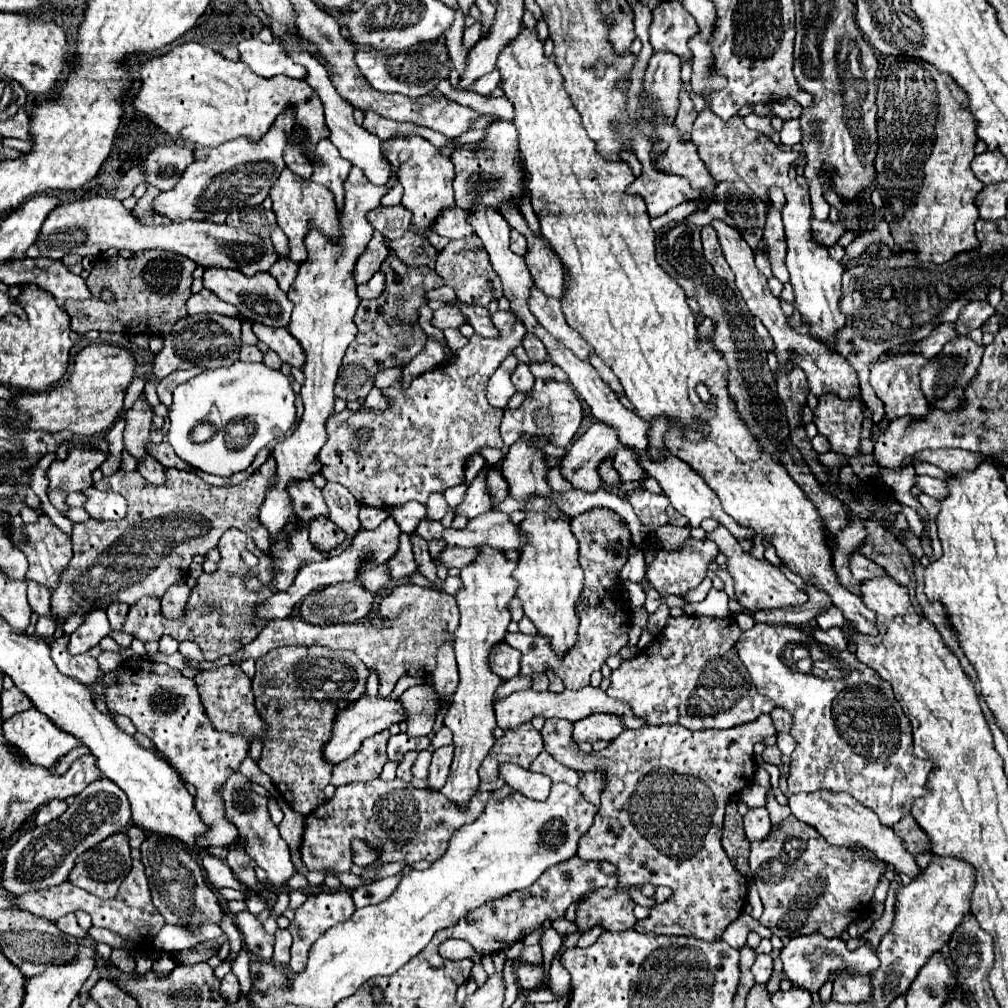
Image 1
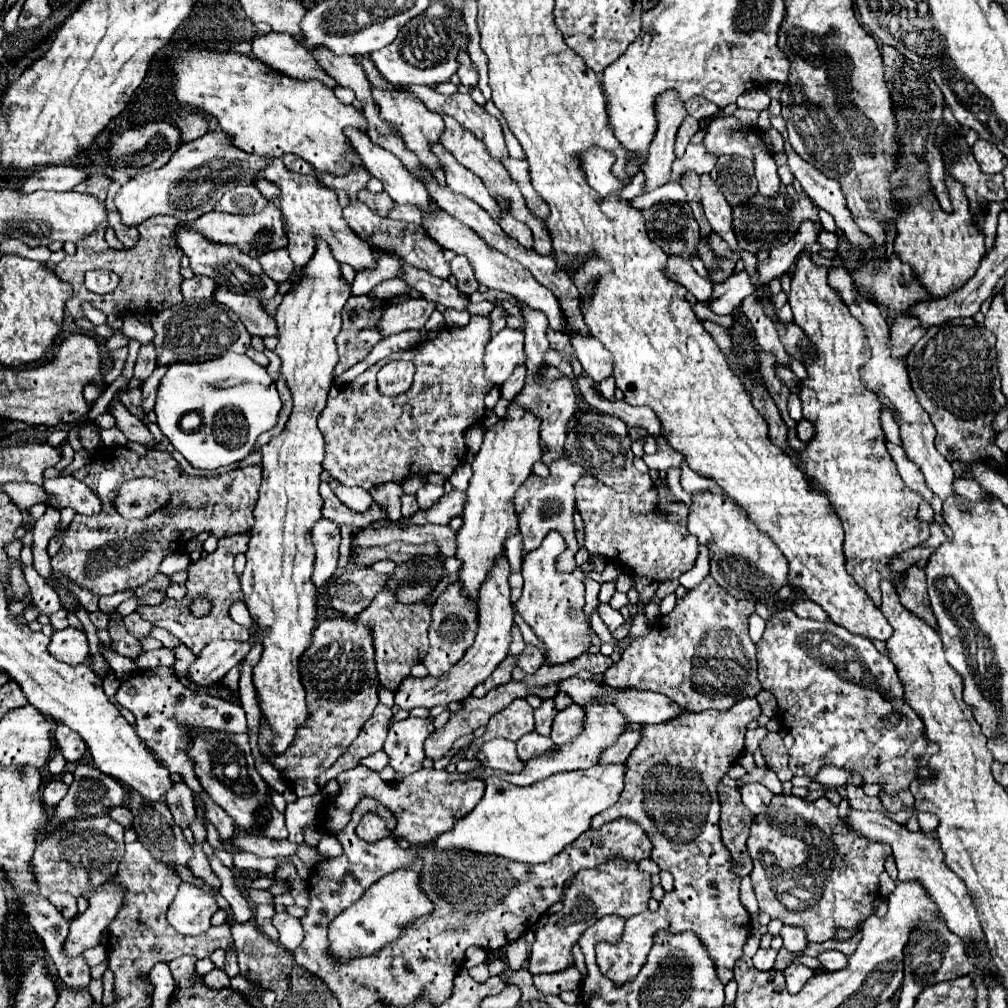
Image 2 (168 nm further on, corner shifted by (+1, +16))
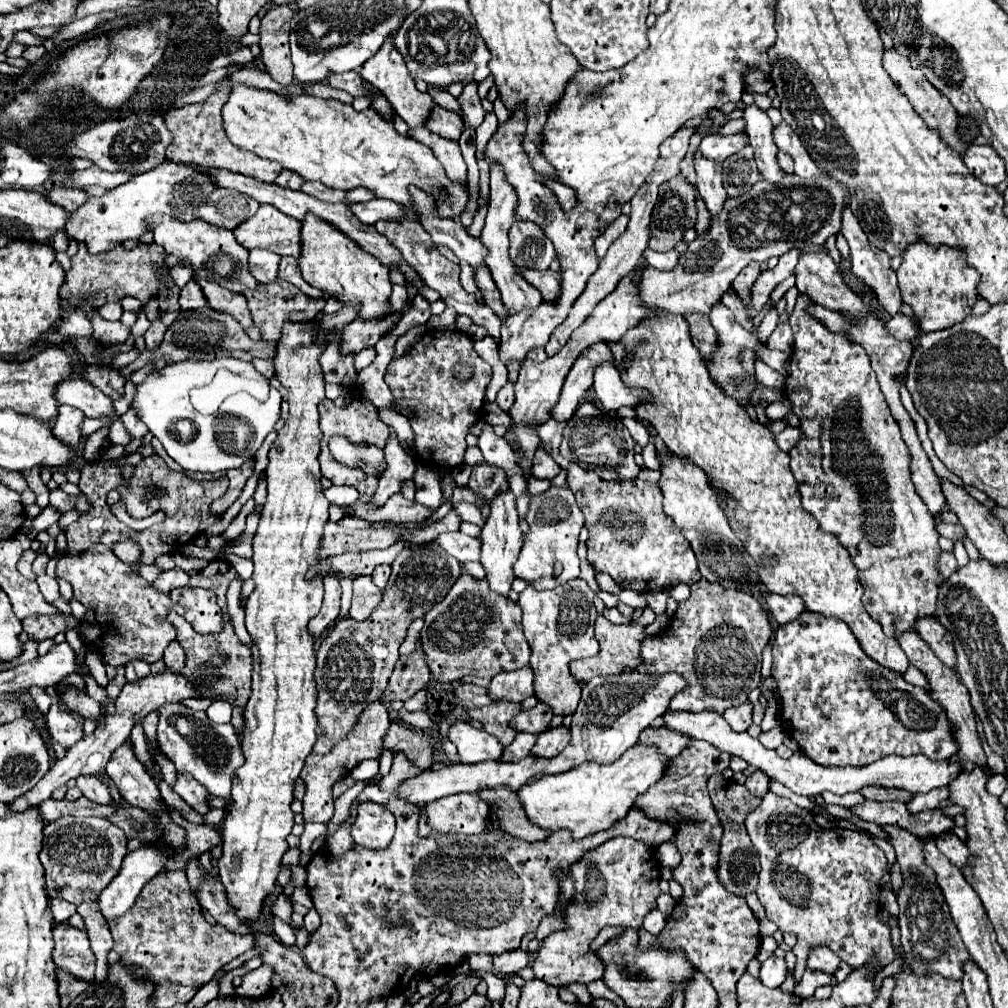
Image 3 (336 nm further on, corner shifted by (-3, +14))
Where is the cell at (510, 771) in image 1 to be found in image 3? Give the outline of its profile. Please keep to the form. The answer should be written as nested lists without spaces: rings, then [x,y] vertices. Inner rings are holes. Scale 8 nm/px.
[[[458,720],[448,738],[456,744],[462,764],[478,764],[486,760],[500,760],[504,746],[484,730],[472,728],[468,722]]]

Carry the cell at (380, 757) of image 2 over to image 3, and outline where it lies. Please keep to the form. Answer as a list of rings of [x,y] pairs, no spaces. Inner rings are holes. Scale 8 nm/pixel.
[[[362,760],[352,772],[350,776],[354,780],[368,780],[368,778],[374,778],[378,774],[378,760]]]

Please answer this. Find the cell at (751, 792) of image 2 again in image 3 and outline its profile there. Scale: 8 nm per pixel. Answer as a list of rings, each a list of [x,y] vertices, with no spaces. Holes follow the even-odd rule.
[[[758,770],[758,772],[754,772],[752,776],[746,778],[746,784],[744,784],[744,786],[746,786],[754,796],[764,798],[766,792],[768,792],[768,778],[766,778],[766,774],[762,774],[762,772]]]

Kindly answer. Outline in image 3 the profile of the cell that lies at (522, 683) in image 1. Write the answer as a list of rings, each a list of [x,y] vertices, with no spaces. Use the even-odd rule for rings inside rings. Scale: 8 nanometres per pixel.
[[[520,668],[512,672],[500,672],[490,682],[492,700],[510,700],[522,702],[534,694],[534,672],[532,668]]]

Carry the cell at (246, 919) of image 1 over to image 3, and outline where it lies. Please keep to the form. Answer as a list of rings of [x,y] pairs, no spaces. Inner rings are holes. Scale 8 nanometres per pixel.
[[[272,916],[272,928],[274,928],[276,938],[282,944],[286,944],[286,946],[292,946],[294,944],[294,930],[292,930],[292,926],[288,922],[280,920],[278,916]]]

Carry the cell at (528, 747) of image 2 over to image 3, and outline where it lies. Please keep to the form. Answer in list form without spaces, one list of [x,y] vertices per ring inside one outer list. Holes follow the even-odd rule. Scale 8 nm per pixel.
[[[520,732],[520,734],[514,738],[514,742],[512,742],[510,746],[506,746],[506,750],[504,750],[504,754],[502,754],[502,760],[504,760],[504,762],[518,762],[518,760],[530,756],[530,754],[532,754],[532,748],[534,748],[534,744],[536,744],[536,738],[538,738],[536,734]]]

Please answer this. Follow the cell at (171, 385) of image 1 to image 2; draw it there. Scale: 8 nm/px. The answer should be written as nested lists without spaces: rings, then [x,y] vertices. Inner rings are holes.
[[[156,366],[156,370],[152,372],[152,376],[148,376],[140,387],[142,390],[142,408],[145,414],[154,408],[154,400],[156,400],[156,388],[158,388],[158,380],[160,376],[166,374],[164,366]]]

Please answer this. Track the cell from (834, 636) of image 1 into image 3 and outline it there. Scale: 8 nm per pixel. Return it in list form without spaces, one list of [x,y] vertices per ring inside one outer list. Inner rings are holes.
[[[768,594],[766,596],[766,610],[770,612],[770,616],[778,624],[788,624],[794,618],[798,618],[798,614],[802,614],[806,610],[806,606],[804,606],[802,598],[798,598],[798,596]]]

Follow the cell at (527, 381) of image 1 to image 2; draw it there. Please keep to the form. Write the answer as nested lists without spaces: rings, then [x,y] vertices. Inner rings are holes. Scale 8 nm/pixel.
[[[518,366],[518,368],[514,370],[514,374],[510,376],[510,380],[506,380],[506,384],[502,384],[502,386],[500,386],[500,394],[502,394],[502,398],[512,400],[512,398],[522,390],[524,378],[526,378],[526,368]]]

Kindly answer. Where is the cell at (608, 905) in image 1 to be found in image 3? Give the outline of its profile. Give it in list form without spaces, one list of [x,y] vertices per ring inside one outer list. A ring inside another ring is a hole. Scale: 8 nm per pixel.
[[[614,838],[594,848],[590,854],[586,854],[586,858],[582,858],[582,862],[570,866],[570,876],[574,880],[574,898],[568,902],[564,912],[564,930],[546,936],[542,940],[540,950],[534,954],[532,970],[536,978],[552,986],[562,986],[568,982],[588,984],[592,980],[602,978],[602,962],[598,962],[598,958],[594,958],[594,954],[590,952],[590,942],[598,936],[598,932],[604,926],[622,926],[622,928],[632,926],[636,930],[642,926],[646,912],[656,906],[656,898],[660,896],[660,888],[658,888],[660,866],[654,858],[656,852],[652,848],[646,848],[646,844],[632,838]]]

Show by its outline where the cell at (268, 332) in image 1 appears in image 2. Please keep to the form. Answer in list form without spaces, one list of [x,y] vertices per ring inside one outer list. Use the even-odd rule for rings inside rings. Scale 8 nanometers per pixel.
[[[218,286],[214,292],[214,298],[226,308],[230,308],[232,312],[236,312],[252,336],[276,336],[278,334],[274,318],[270,318],[264,312],[262,304],[254,300],[252,296],[234,294],[226,286]]]

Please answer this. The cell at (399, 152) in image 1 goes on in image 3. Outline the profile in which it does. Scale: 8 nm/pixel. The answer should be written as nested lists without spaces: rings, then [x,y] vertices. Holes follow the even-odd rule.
[[[388,38],[388,40],[382,44],[382,50],[378,50],[378,54],[374,54],[370,60],[364,62],[360,76],[386,96],[386,100],[392,104],[394,112],[396,112],[410,128],[422,128],[422,126],[426,126],[426,122],[428,122],[428,118],[430,118],[430,114],[432,114],[432,108],[434,108],[434,100],[432,100],[430,94],[420,92],[420,90],[416,88],[414,80],[410,80],[410,74],[408,74],[408,70],[406,70],[406,64],[404,64],[402,56],[398,54],[398,50],[394,50],[392,38]]]

